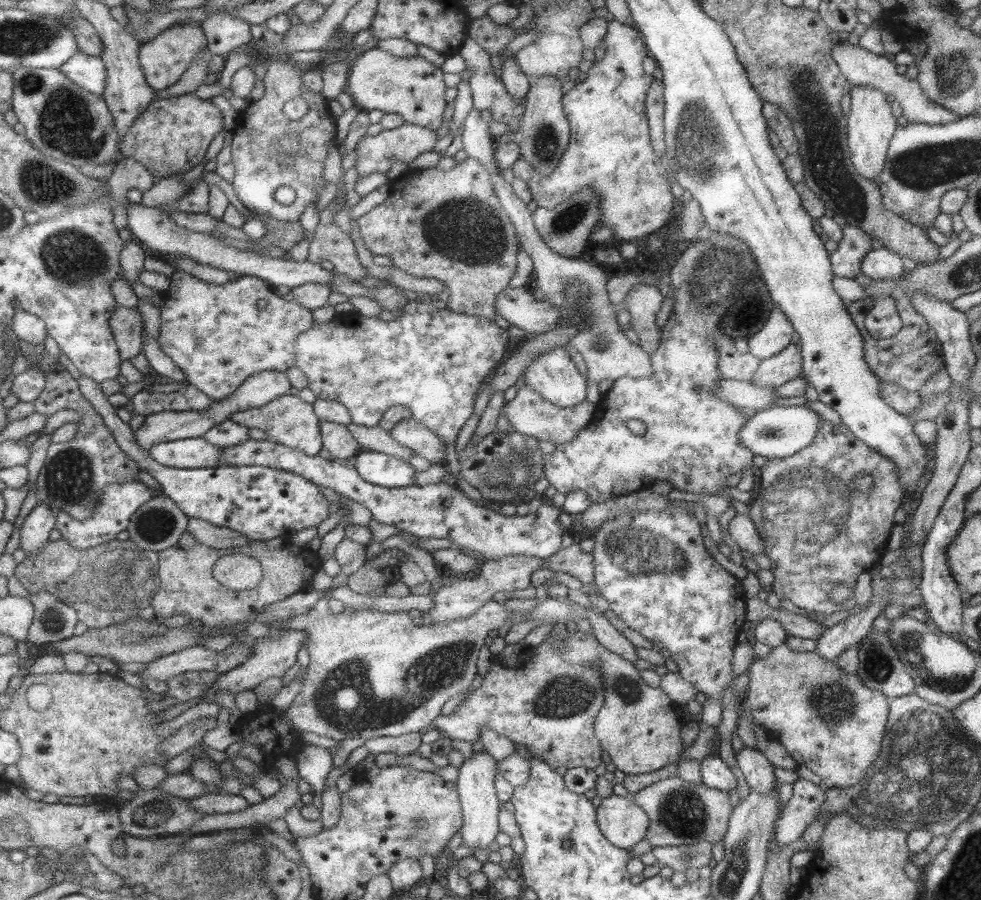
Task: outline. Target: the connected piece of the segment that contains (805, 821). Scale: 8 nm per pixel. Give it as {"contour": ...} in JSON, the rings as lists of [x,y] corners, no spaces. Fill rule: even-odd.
{"contour":[[[797,778],[793,782],[793,795],[785,802],[773,826],[772,840],[778,846],[787,846],[801,837],[806,827],[819,815],[824,798],[822,785]]]}

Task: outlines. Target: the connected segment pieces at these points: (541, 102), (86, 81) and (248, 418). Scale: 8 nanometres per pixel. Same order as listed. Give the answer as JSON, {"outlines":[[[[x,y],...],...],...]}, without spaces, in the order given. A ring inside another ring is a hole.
{"outlines":[[[[553,76],[531,79],[519,130],[513,132],[512,141],[520,148],[520,156],[540,175],[548,175],[557,166],[569,140],[570,128],[562,109],[562,82]]],[[[75,51],[58,69],[75,85],[101,96],[105,84],[105,69],[98,56]]],[[[283,394],[268,402],[267,405],[235,412],[230,420],[249,429],[259,429],[267,433],[269,439],[285,446],[302,450],[308,455],[317,455],[322,447],[319,420],[315,416],[312,404],[299,399],[298,395]]]]}

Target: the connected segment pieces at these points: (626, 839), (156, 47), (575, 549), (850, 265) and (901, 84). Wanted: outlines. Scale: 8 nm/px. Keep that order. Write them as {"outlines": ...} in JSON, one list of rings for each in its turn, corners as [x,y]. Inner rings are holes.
{"outlines":[[[[611,794],[601,799],[601,804],[595,808],[595,823],[613,846],[631,849],[645,838],[648,819],[631,798]]],[[[182,22],[175,26],[169,26],[162,30],[155,38],[140,43],[138,50],[138,61],[143,75],[147,80],[147,86],[155,91],[166,89],[179,80],[179,76],[187,70],[186,68],[194,61],[200,50],[206,46],[202,28],[199,24]]],[[[575,541],[570,546],[557,550],[553,556],[543,559],[541,569],[565,572],[582,584],[589,585],[593,580],[593,557],[589,553],[581,552]]],[[[843,225],[841,238],[836,242],[837,248],[829,255],[833,275],[853,279],[861,274],[859,263],[861,257],[871,250],[871,236],[858,226]]],[[[833,41],[830,46],[831,58],[839,67],[841,75],[852,86],[865,86],[876,88],[887,95],[891,95],[900,104],[902,115],[908,123],[921,123],[928,125],[943,125],[958,119],[958,114],[952,113],[944,106],[930,101],[918,86],[916,80],[909,80],[901,74],[897,74],[895,63],[888,60],[884,55],[878,55],[861,48],[858,44],[853,45],[845,41]]]]}

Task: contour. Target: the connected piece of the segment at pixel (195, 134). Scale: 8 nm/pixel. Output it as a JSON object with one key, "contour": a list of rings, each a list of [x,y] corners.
{"contour":[[[180,94],[171,98],[152,100],[149,106],[133,121],[118,144],[121,157],[133,157],[157,178],[183,174],[196,166],[204,157],[209,142],[223,128],[223,117],[209,99]]]}

